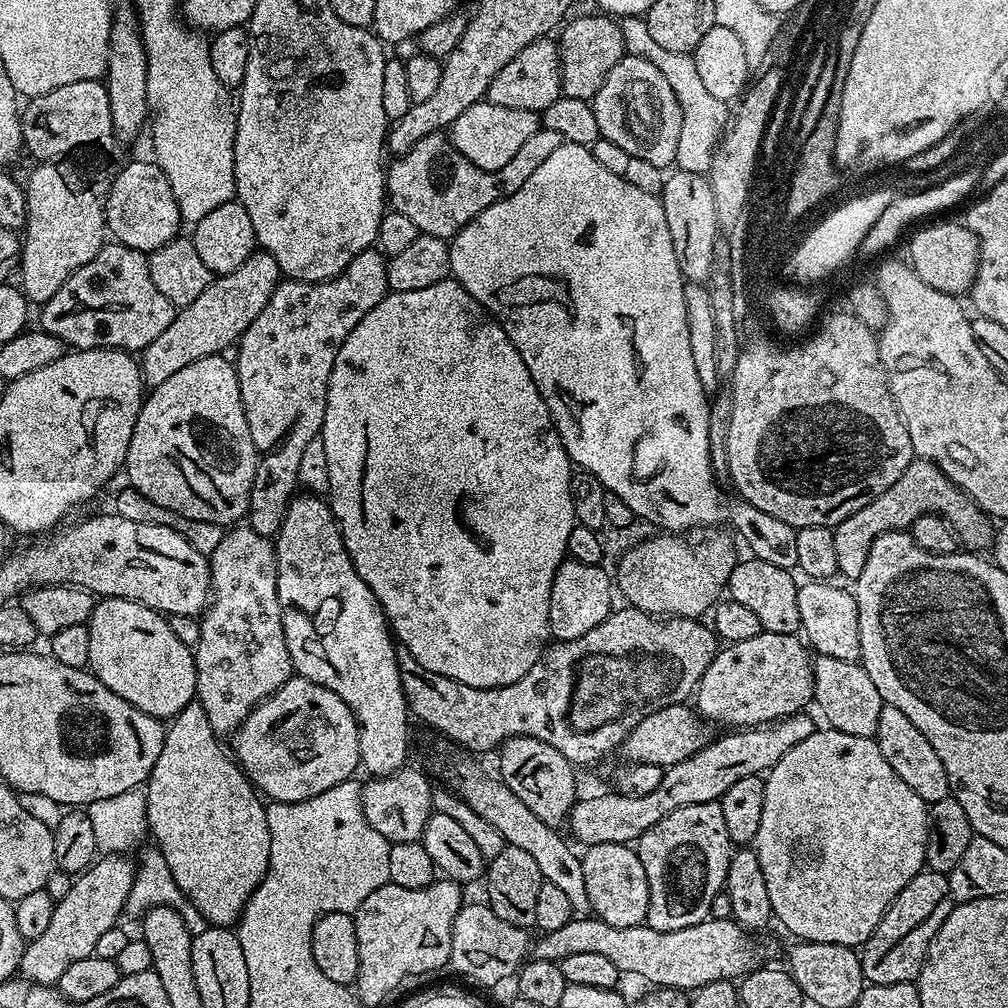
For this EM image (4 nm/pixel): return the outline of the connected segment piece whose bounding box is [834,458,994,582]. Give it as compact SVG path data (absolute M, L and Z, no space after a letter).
M916 458L910 466L906 466L902 478L898 478L898 482L890 486L890 490L878 494L878 498L874 498L870 506L862 506L862 510L850 514L850 518L835 525L834 550L838 553L839 575L841 577L844 575L848 582L855 582L866 566L870 546L879 536L887 532L911 529L912 523L919 516L933 514L943 516L956 529L956 534L965 549L976 550L984 547L987 549L993 543L993 521L981 513L977 504L964 493L964 489L959 488L953 480L949 480L948 475L937 464L933 464L931 460Z

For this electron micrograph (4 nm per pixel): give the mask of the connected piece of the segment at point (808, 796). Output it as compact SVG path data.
M829 727L786 750L766 773L764 789L766 802L754 851L766 878L773 917L800 942L863 946L902 886L925 867L930 812L924 800L894 774L873 737L858 738Z

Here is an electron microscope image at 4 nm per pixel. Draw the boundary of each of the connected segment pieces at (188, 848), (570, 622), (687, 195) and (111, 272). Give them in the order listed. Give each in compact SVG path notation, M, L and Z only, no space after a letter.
M198 702L187 704L179 714L172 717L164 734L162 754L158 754L158 762L154 762L154 770L146 781L146 795L148 797L146 828L150 836L156 839L155 847L166 858L166 866L170 870L174 882L178 882L178 890L182 890L182 894L202 913L205 921L212 926L232 926L239 921L240 915L244 913L244 904L250 898L250 894L254 894L254 890L260 885L262 878L268 872L270 830L268 829L268 813L265 801L258 795L257 789L248 779L239 763L229 753L229 757L224 753L223 746L216 741L219 740L217 736L217 732L210 726L210 718L206 718L206 710Z
M571 558L564 559L554 574L550 590L550 614L548 630L553 641L582 638L589 630L594 630L608 615L614 611L614 580L604 566L587 564Z
M669 171L664 178L664 192L659 198L666 210L666 226L670 226L670 238L674 238L674 254L678 254L681 274L685 281L704 282L710 274L715 238L722 228L718 222L718 210L714 210L714 190L707 175Z
M108 242L42 305L39 327L72 350L118 348L140 354L174 322L177 311L166 294L154 286L148 256L125 244Z

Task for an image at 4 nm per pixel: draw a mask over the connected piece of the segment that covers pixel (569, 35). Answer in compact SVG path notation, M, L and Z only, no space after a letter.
M607 14L595 15L580 16L577 20L569 19L563 25L564 33L558 36L560 88L563 95L570 98L591 101L592 97L598 94L598 90L602 90L606 74L610 74L610 70L614 70L614 66L618 66L618 62L626 54L624 35L619 23Z

